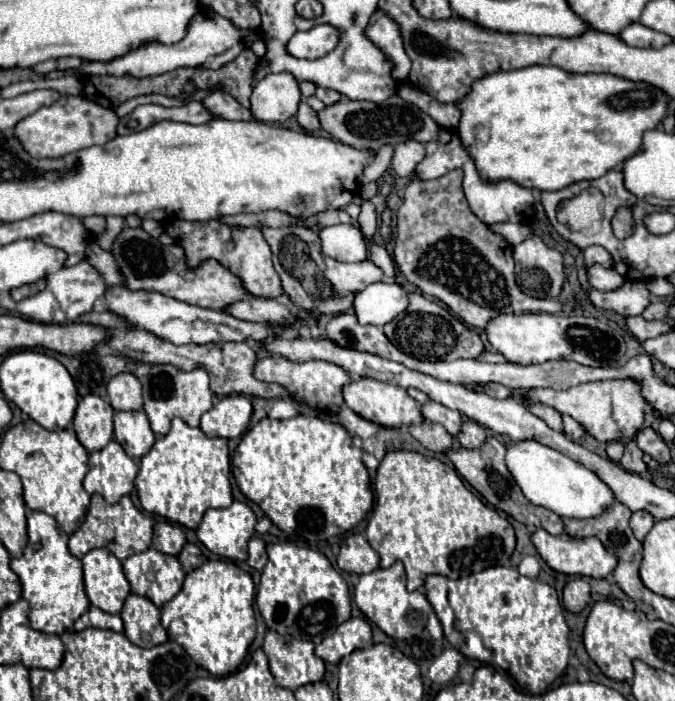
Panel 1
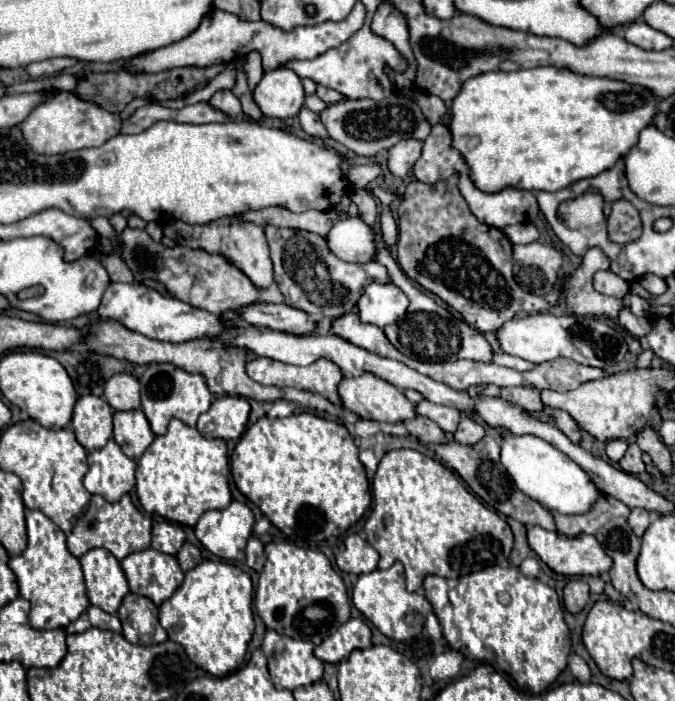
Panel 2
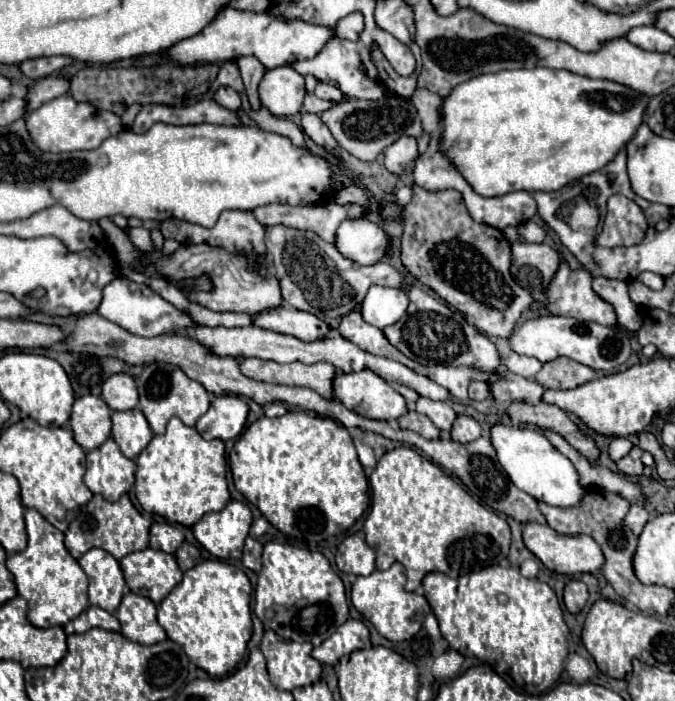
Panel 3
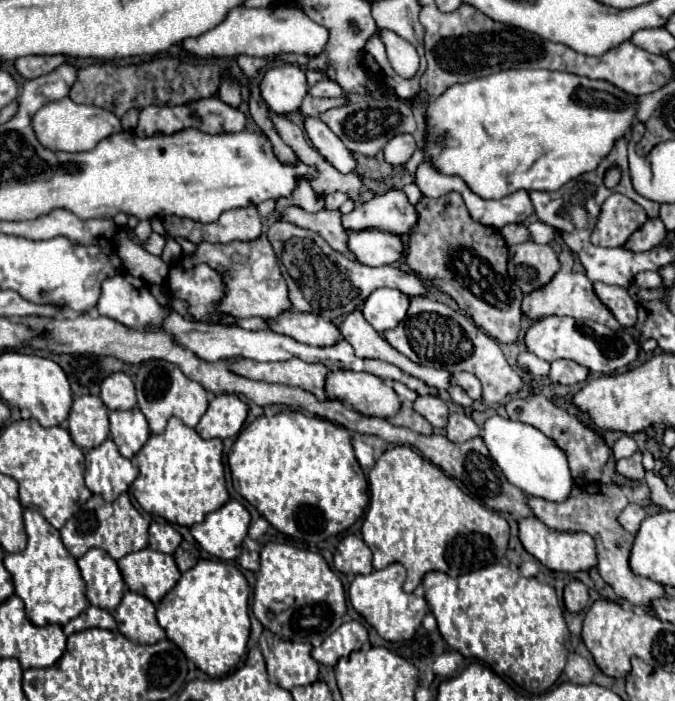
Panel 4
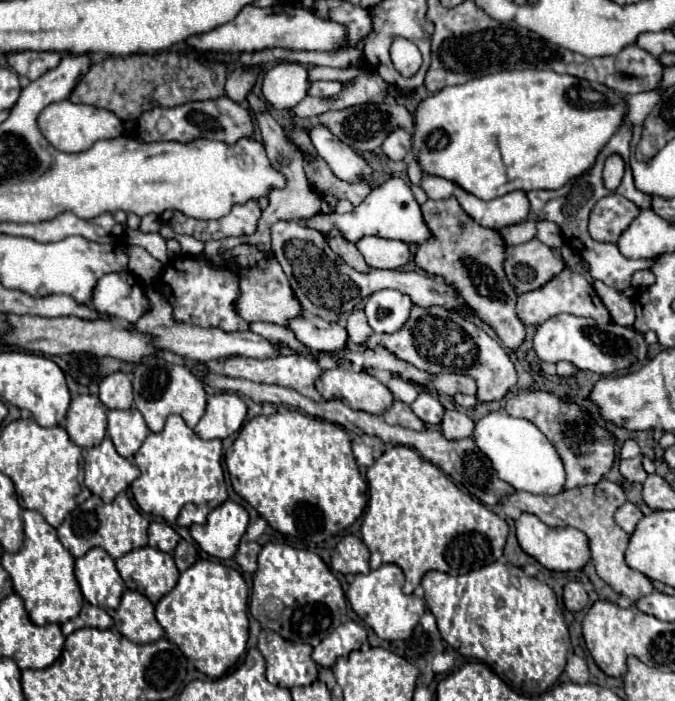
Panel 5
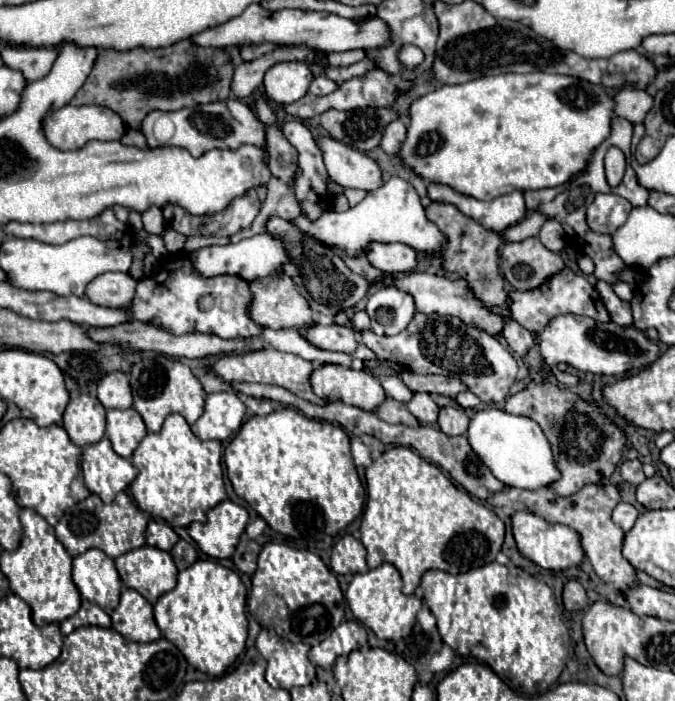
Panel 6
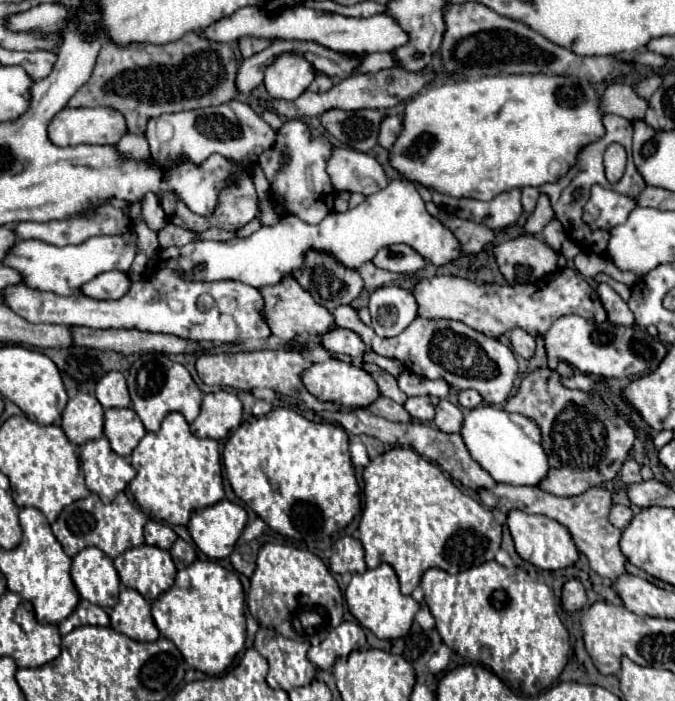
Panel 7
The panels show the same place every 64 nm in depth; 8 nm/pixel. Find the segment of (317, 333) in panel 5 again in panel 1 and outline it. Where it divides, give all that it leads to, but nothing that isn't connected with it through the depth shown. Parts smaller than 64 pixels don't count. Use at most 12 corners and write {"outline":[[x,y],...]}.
{"outline":[[244,298],[228,306],[246,322],[280,322],[294,314],[276,300]]}

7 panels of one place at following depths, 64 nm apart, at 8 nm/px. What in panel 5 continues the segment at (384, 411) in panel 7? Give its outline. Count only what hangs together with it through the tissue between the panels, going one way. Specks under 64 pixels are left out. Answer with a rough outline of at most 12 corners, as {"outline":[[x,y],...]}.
{"outline":[[404,402],[382,414],[388,424],[422,430],[424,422]]}

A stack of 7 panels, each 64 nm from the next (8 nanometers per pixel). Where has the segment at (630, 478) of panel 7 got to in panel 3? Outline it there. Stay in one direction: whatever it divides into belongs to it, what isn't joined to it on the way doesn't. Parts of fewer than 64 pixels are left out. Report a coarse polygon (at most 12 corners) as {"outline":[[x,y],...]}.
{"outline":[[638,446],[616,462],[626,476],[642,476],[644,464]]}

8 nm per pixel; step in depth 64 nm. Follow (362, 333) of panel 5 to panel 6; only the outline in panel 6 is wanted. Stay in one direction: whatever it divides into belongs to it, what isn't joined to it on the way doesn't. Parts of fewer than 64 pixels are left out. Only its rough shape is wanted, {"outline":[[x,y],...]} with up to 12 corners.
{"outline":[[358,310],[352,316],[354,332],[368,330],[370,318],[366,310]]}

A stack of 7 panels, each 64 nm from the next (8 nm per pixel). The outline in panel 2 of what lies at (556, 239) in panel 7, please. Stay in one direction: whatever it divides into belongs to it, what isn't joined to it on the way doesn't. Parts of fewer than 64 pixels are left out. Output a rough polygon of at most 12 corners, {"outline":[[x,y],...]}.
{"outline":[[534,224],[506,226],[512,244],[530,244],[540,238]]}

